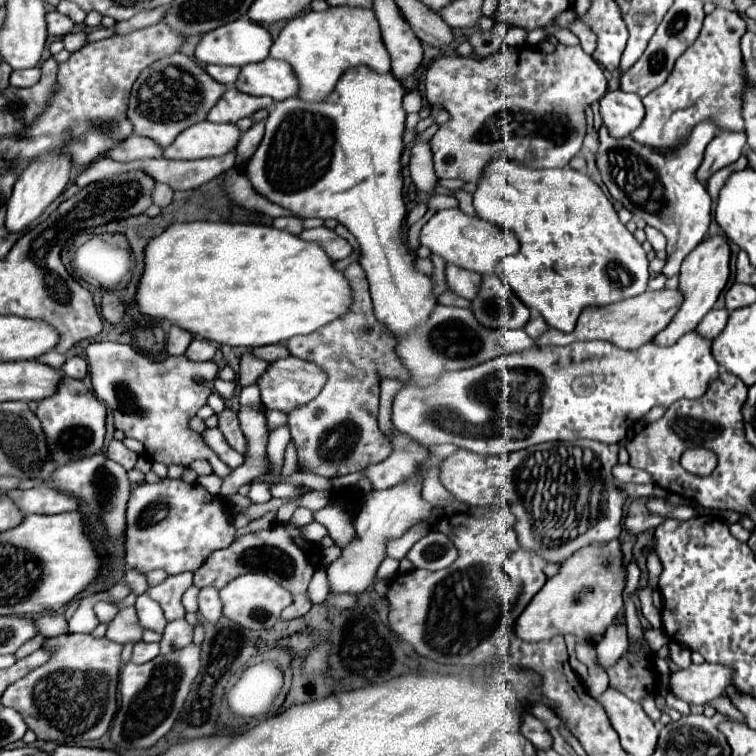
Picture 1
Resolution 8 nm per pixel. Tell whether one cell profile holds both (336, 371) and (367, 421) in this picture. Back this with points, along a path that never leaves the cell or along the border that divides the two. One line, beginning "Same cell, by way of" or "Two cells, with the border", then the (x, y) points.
Same cell, by way of (337, 384)

